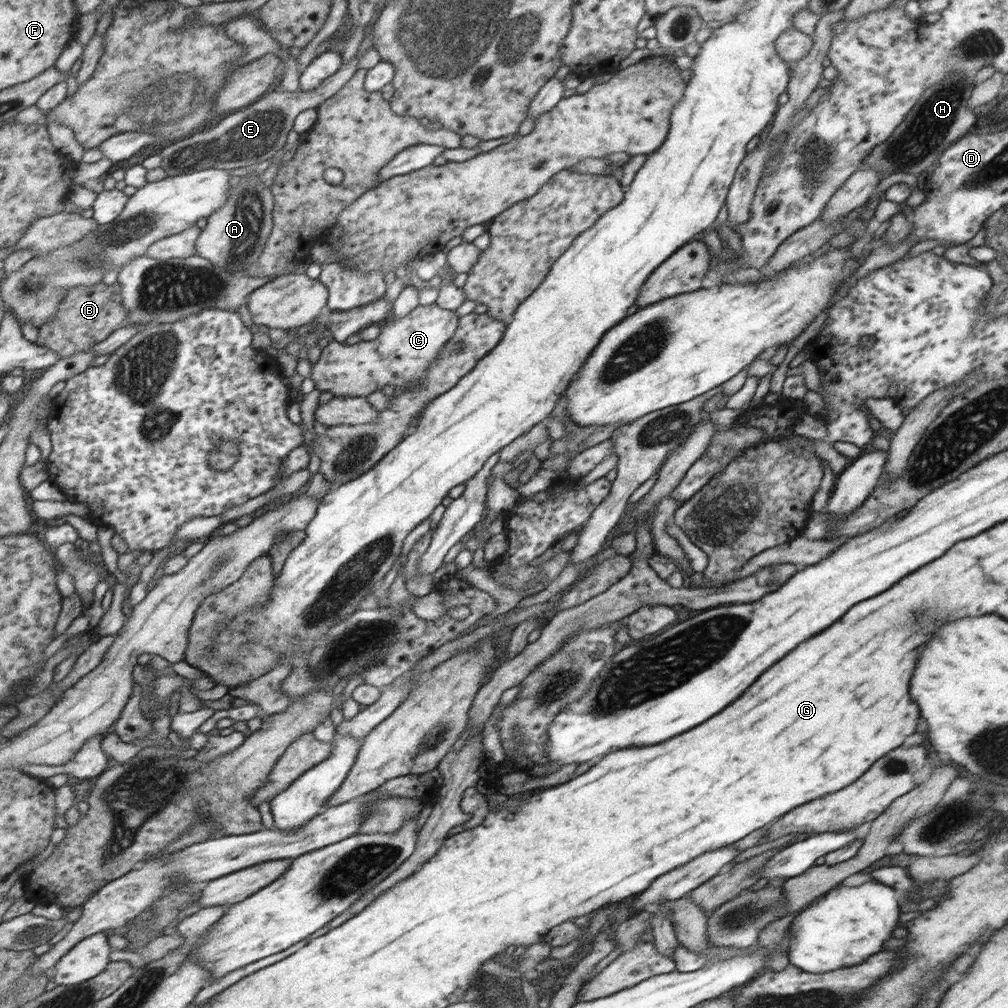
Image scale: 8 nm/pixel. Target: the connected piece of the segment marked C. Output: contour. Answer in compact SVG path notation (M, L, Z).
M435 303L417 305L407 316L383 324L379 334L371 341L344 345L333 341L321 350L319 360L311 366L310 378L319 391L329 391L334 397L366 397L385 384L394 386L395 392L413 388L426 377L439 352L457 330L460 318L451 310Z

